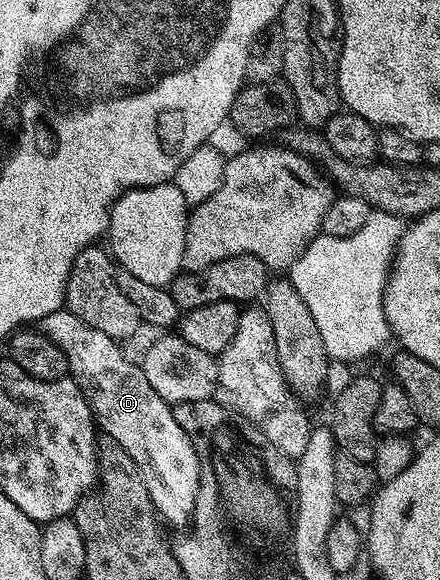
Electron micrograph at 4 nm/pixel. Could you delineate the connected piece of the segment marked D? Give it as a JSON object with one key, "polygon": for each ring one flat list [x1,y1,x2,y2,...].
{"polygon":[[73,312,46,314,38,322,38,330,66,354,71,379,84,392,103,435,118,442,142,470,152,505,163,523,187,525,200,489,198,454,192,439,172,413,172,405,146,382,143,367,137,361,135,364,110,334,86,326]]}

